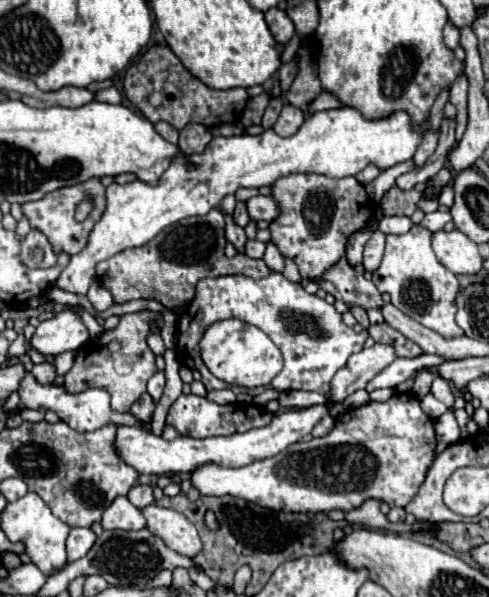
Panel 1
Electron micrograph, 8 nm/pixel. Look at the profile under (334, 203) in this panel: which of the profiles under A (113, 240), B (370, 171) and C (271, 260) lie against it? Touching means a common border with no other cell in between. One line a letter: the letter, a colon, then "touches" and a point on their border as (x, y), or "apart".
A: touches (312, 173)
B: touches (359, 181)
C: touches (278, 249)

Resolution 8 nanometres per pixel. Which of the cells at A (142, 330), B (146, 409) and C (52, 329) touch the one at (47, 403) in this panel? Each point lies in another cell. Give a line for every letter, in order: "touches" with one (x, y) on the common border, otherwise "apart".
A: touches (96, 387)
B: touches (137, 417)
C: apart

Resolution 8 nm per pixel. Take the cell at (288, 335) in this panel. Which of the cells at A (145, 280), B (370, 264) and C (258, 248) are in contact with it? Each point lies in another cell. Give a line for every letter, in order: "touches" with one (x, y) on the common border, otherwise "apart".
A: touches (227, 275)
B: apart
C: apart

